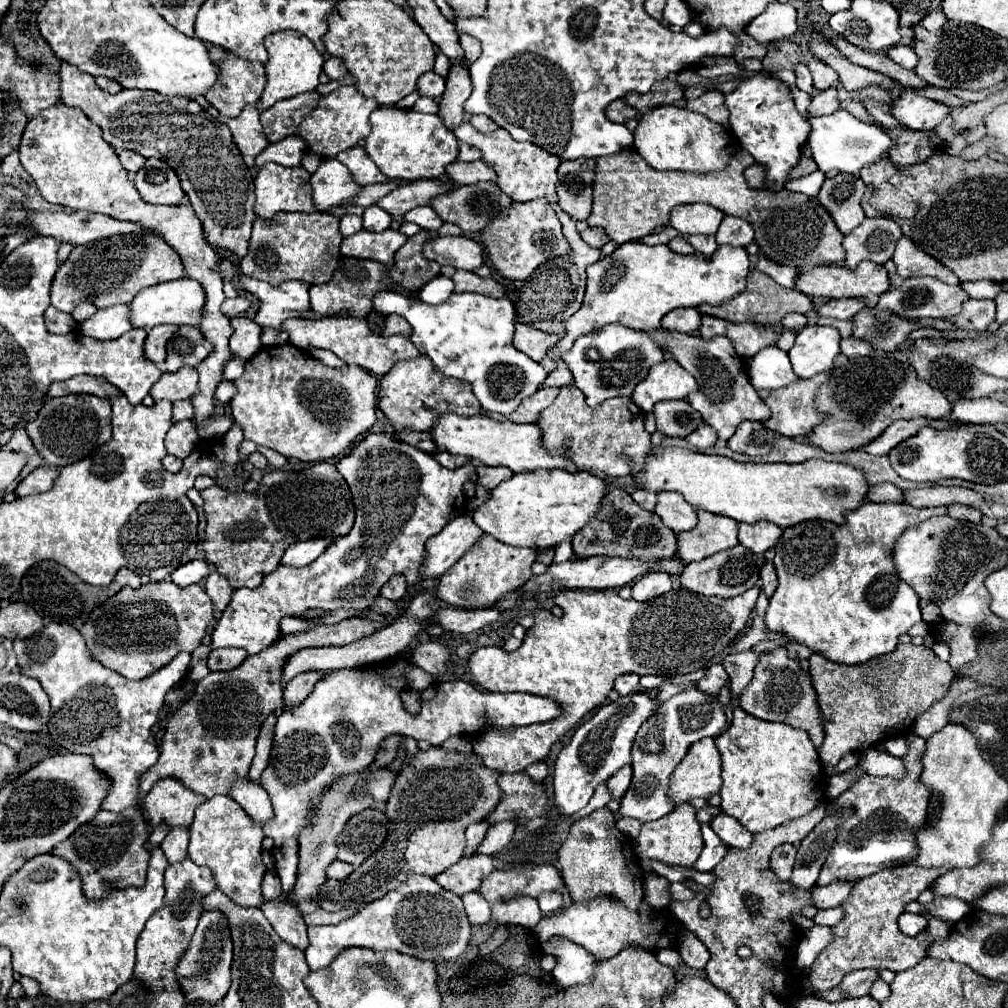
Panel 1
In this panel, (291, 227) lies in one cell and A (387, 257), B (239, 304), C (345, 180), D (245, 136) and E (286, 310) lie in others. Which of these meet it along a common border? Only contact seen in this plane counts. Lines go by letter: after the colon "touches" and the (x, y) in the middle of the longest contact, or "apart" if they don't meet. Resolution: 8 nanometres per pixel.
A: touches (339, 247)
B: apart
C: touches (322, 211)
D: apart
E: touches (274, 284)

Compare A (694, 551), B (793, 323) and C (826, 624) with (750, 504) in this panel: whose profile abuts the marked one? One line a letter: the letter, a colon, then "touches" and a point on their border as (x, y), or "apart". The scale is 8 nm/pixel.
A: touches (719, 514)
B: apart
C: touches (827, 520)

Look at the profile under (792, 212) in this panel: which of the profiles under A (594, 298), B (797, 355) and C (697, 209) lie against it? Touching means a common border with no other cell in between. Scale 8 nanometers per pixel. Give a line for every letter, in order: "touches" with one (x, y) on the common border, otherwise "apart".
A: touches (629, 241)
B: apart
C: touches (695, 202)

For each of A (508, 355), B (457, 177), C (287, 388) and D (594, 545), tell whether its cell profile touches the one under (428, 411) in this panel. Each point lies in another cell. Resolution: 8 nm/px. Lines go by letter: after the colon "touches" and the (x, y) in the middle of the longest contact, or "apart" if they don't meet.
A: touches (455, 379)
B: apart
C: touches (376, 394)
D: apart

